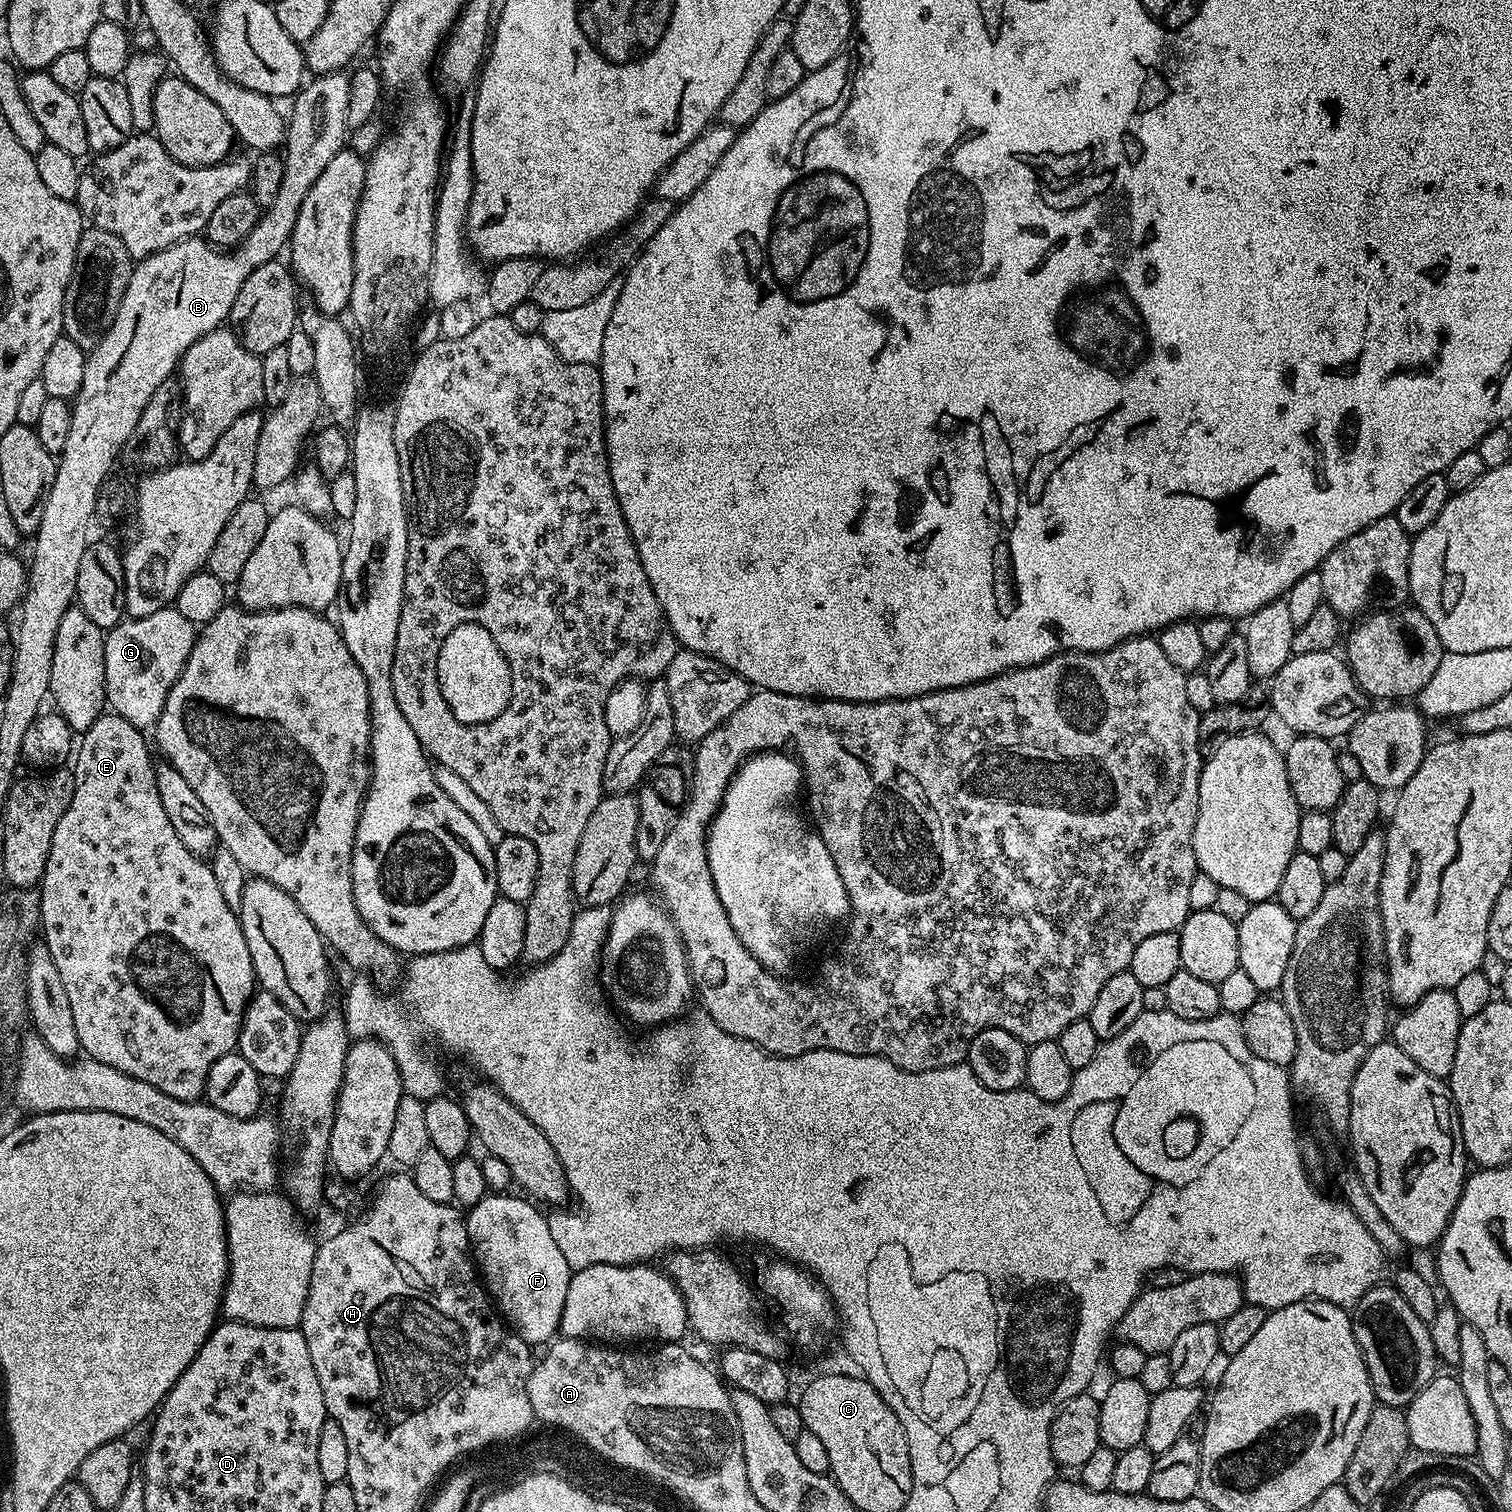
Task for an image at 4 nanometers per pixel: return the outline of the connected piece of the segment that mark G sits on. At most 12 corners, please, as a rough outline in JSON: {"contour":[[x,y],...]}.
{"contour":[[174,606],[107,629],[106,704],[155,729],[196,644]]}

